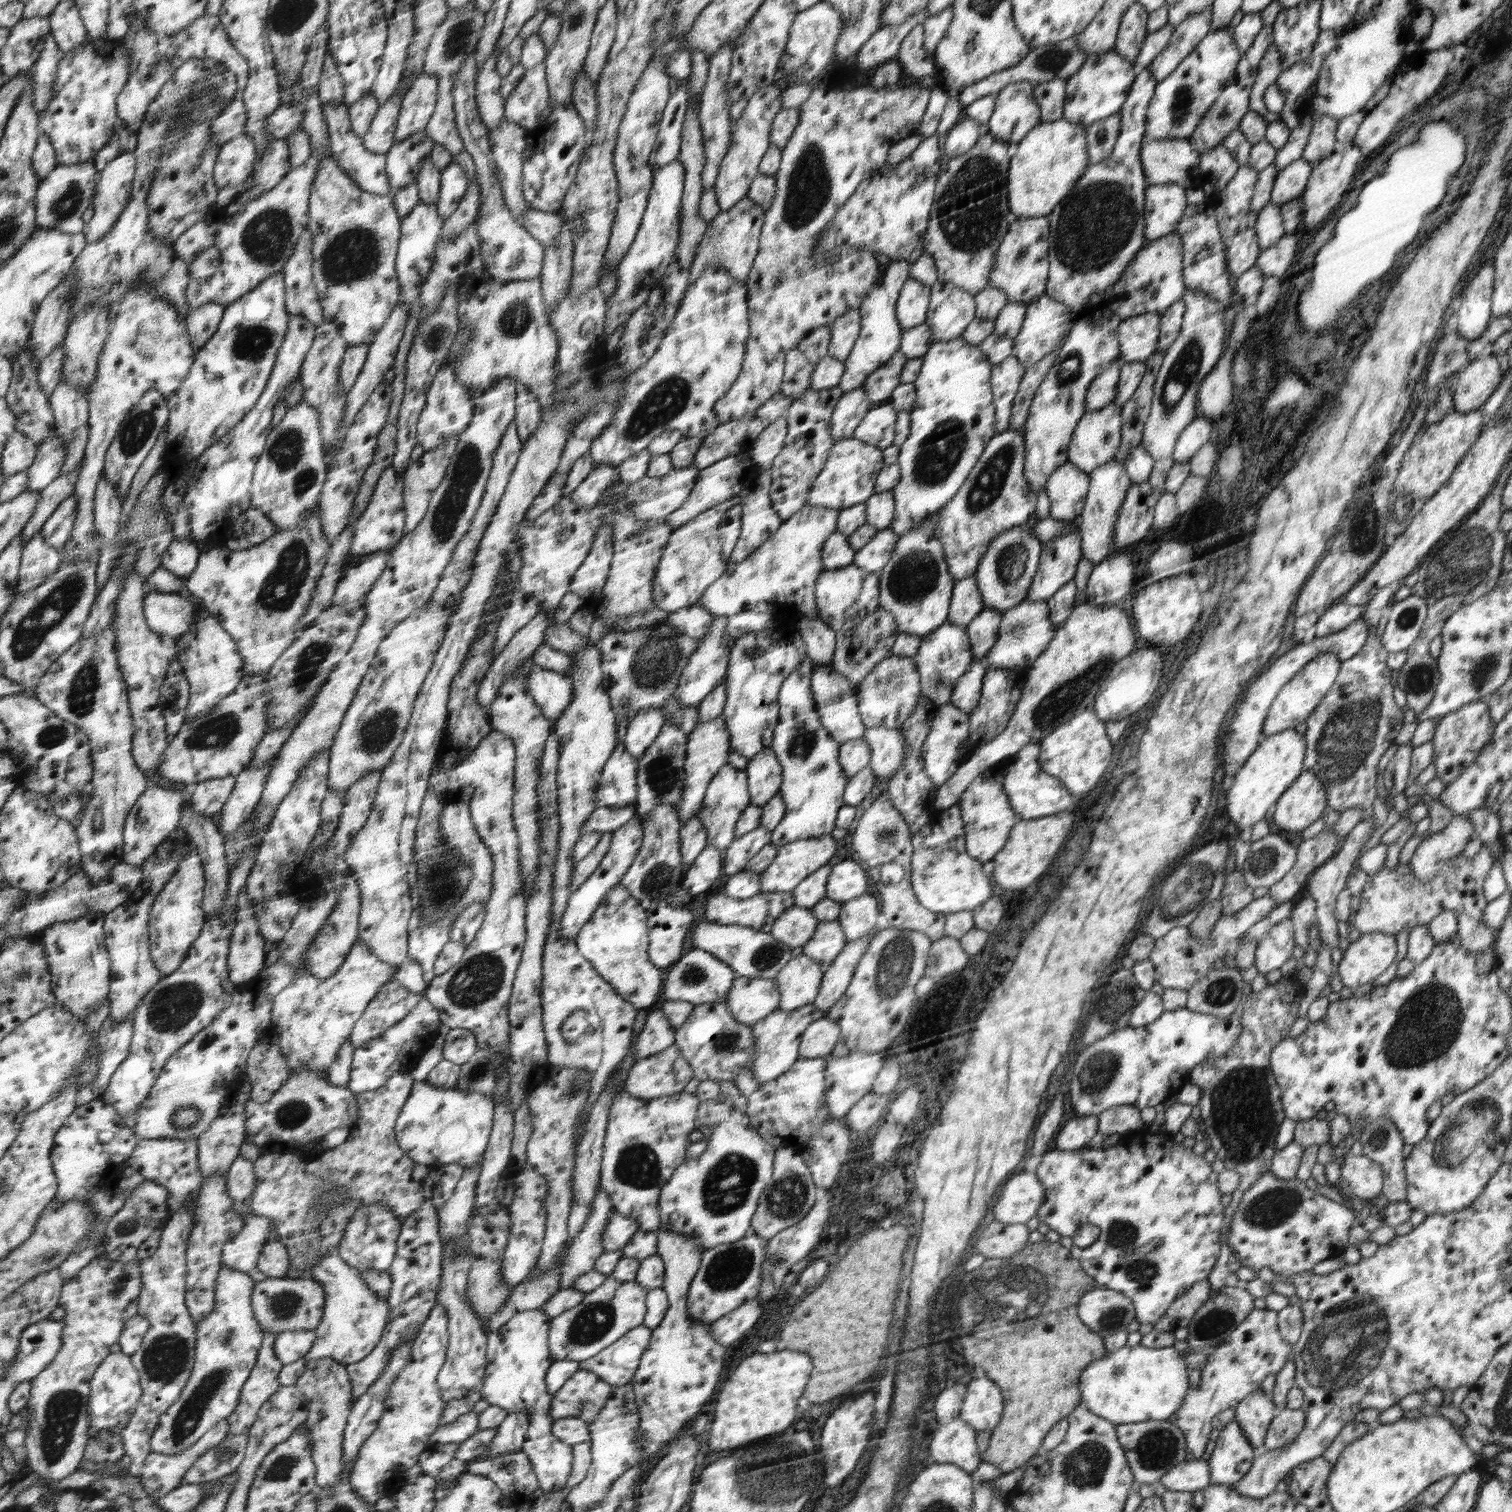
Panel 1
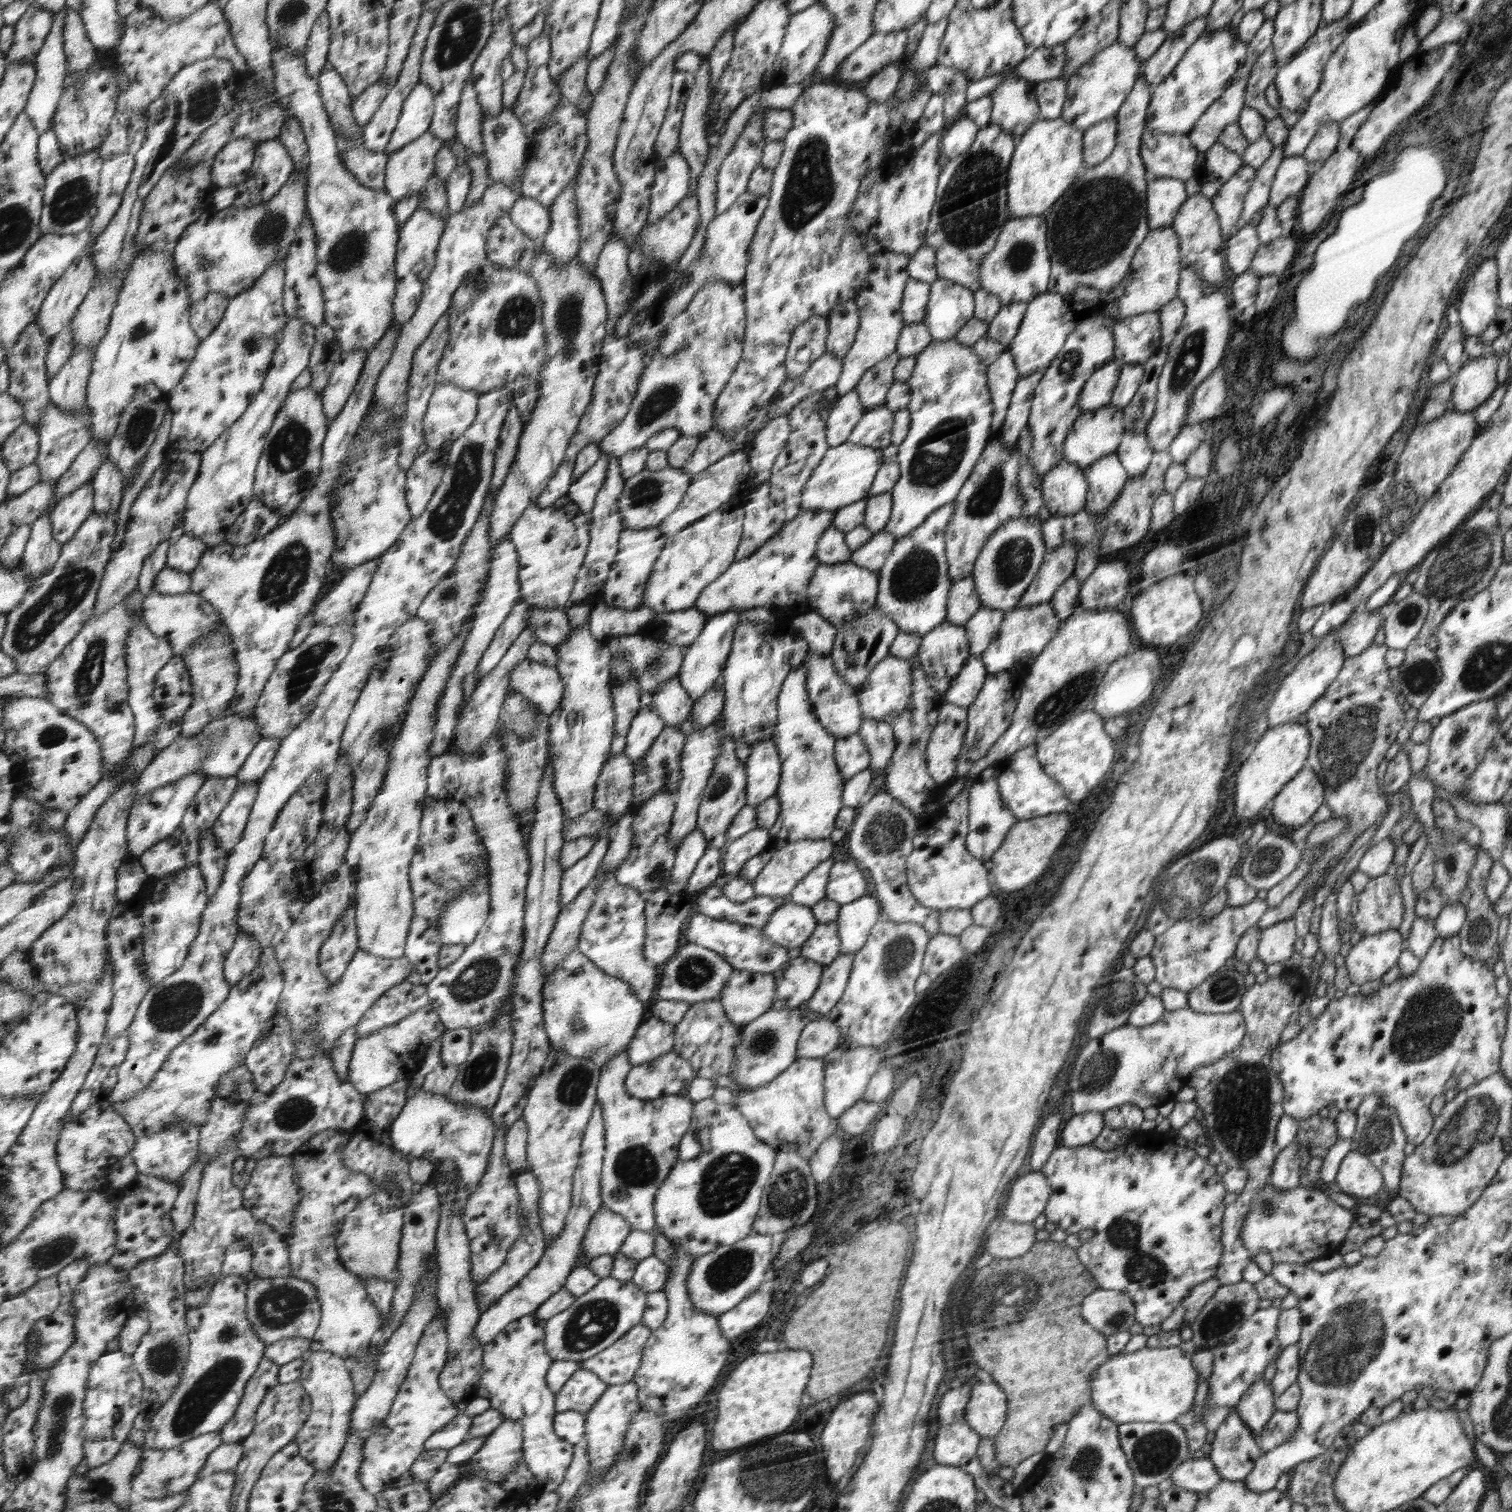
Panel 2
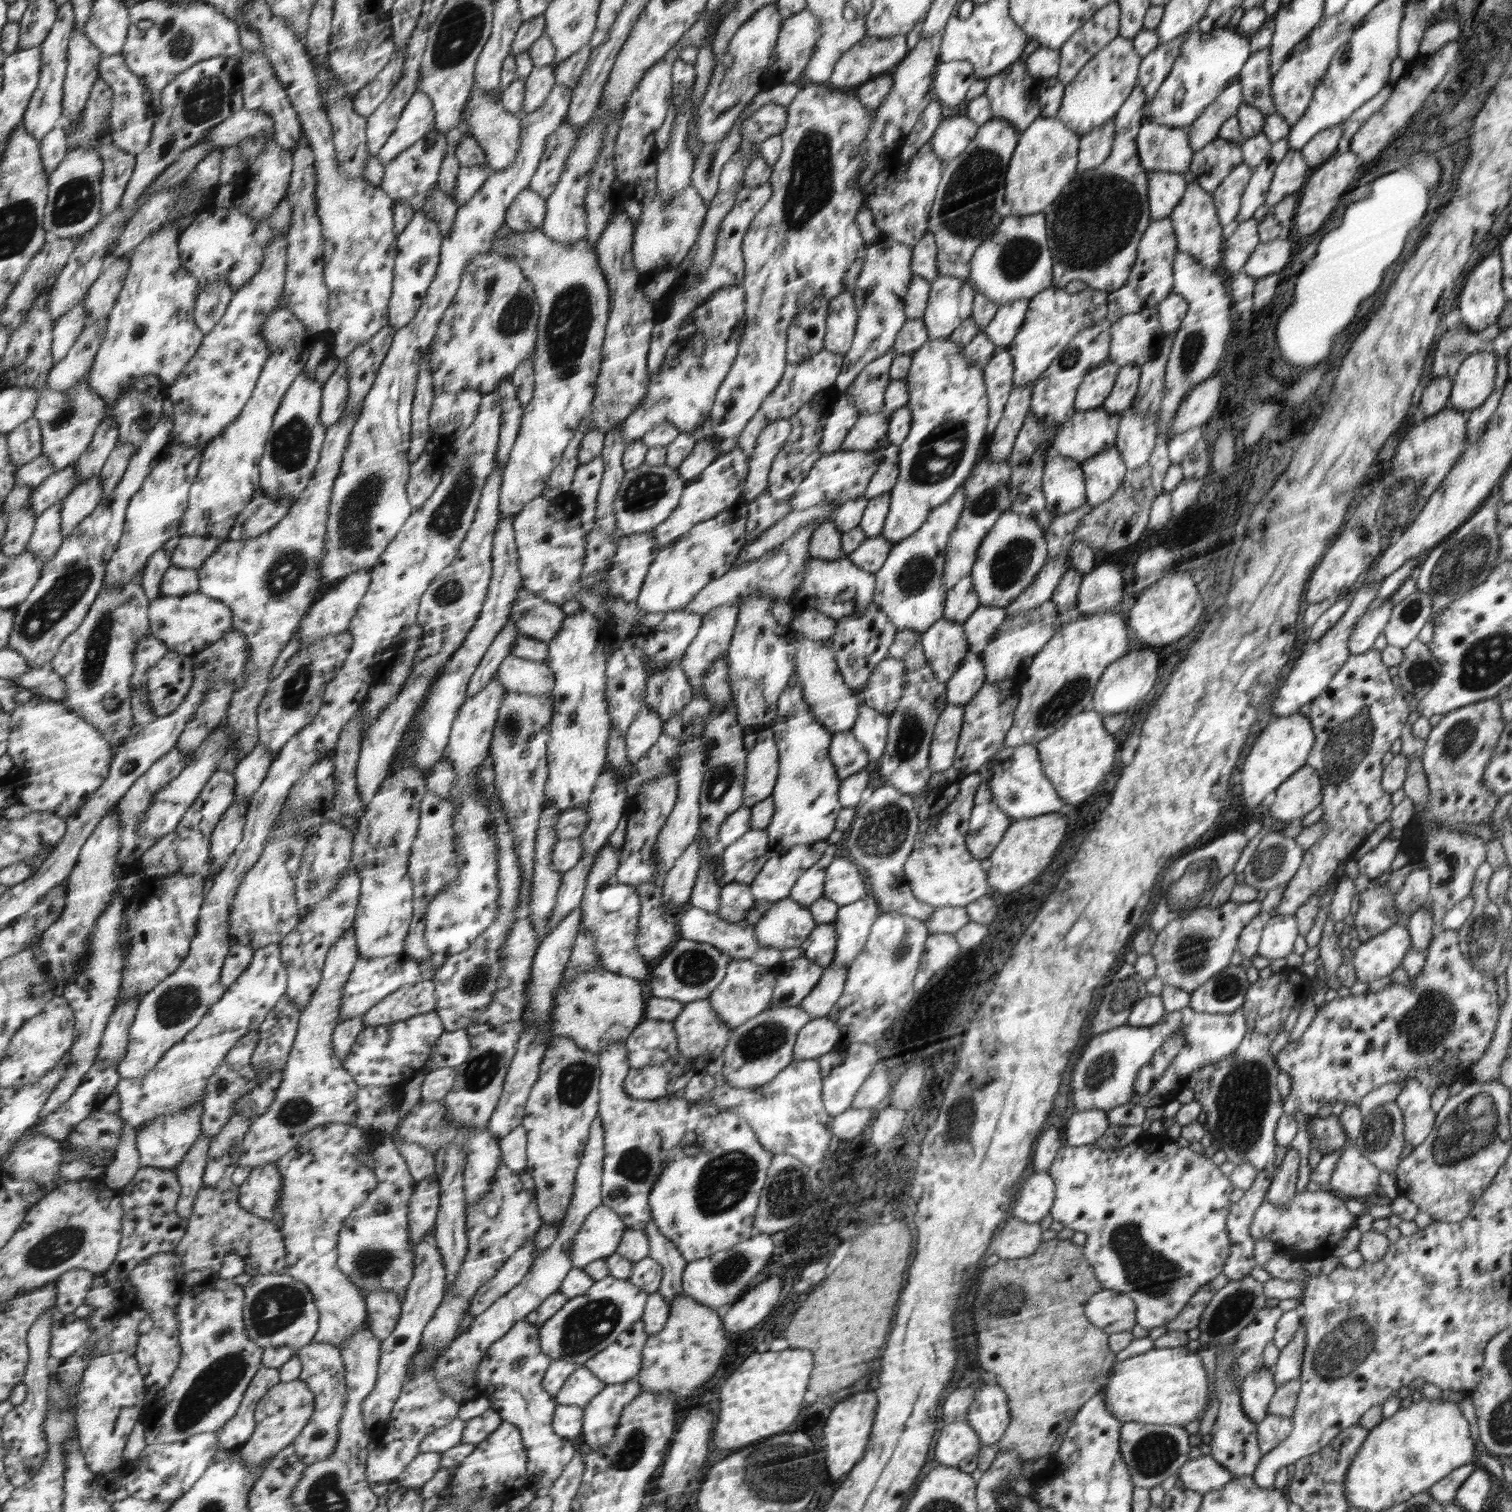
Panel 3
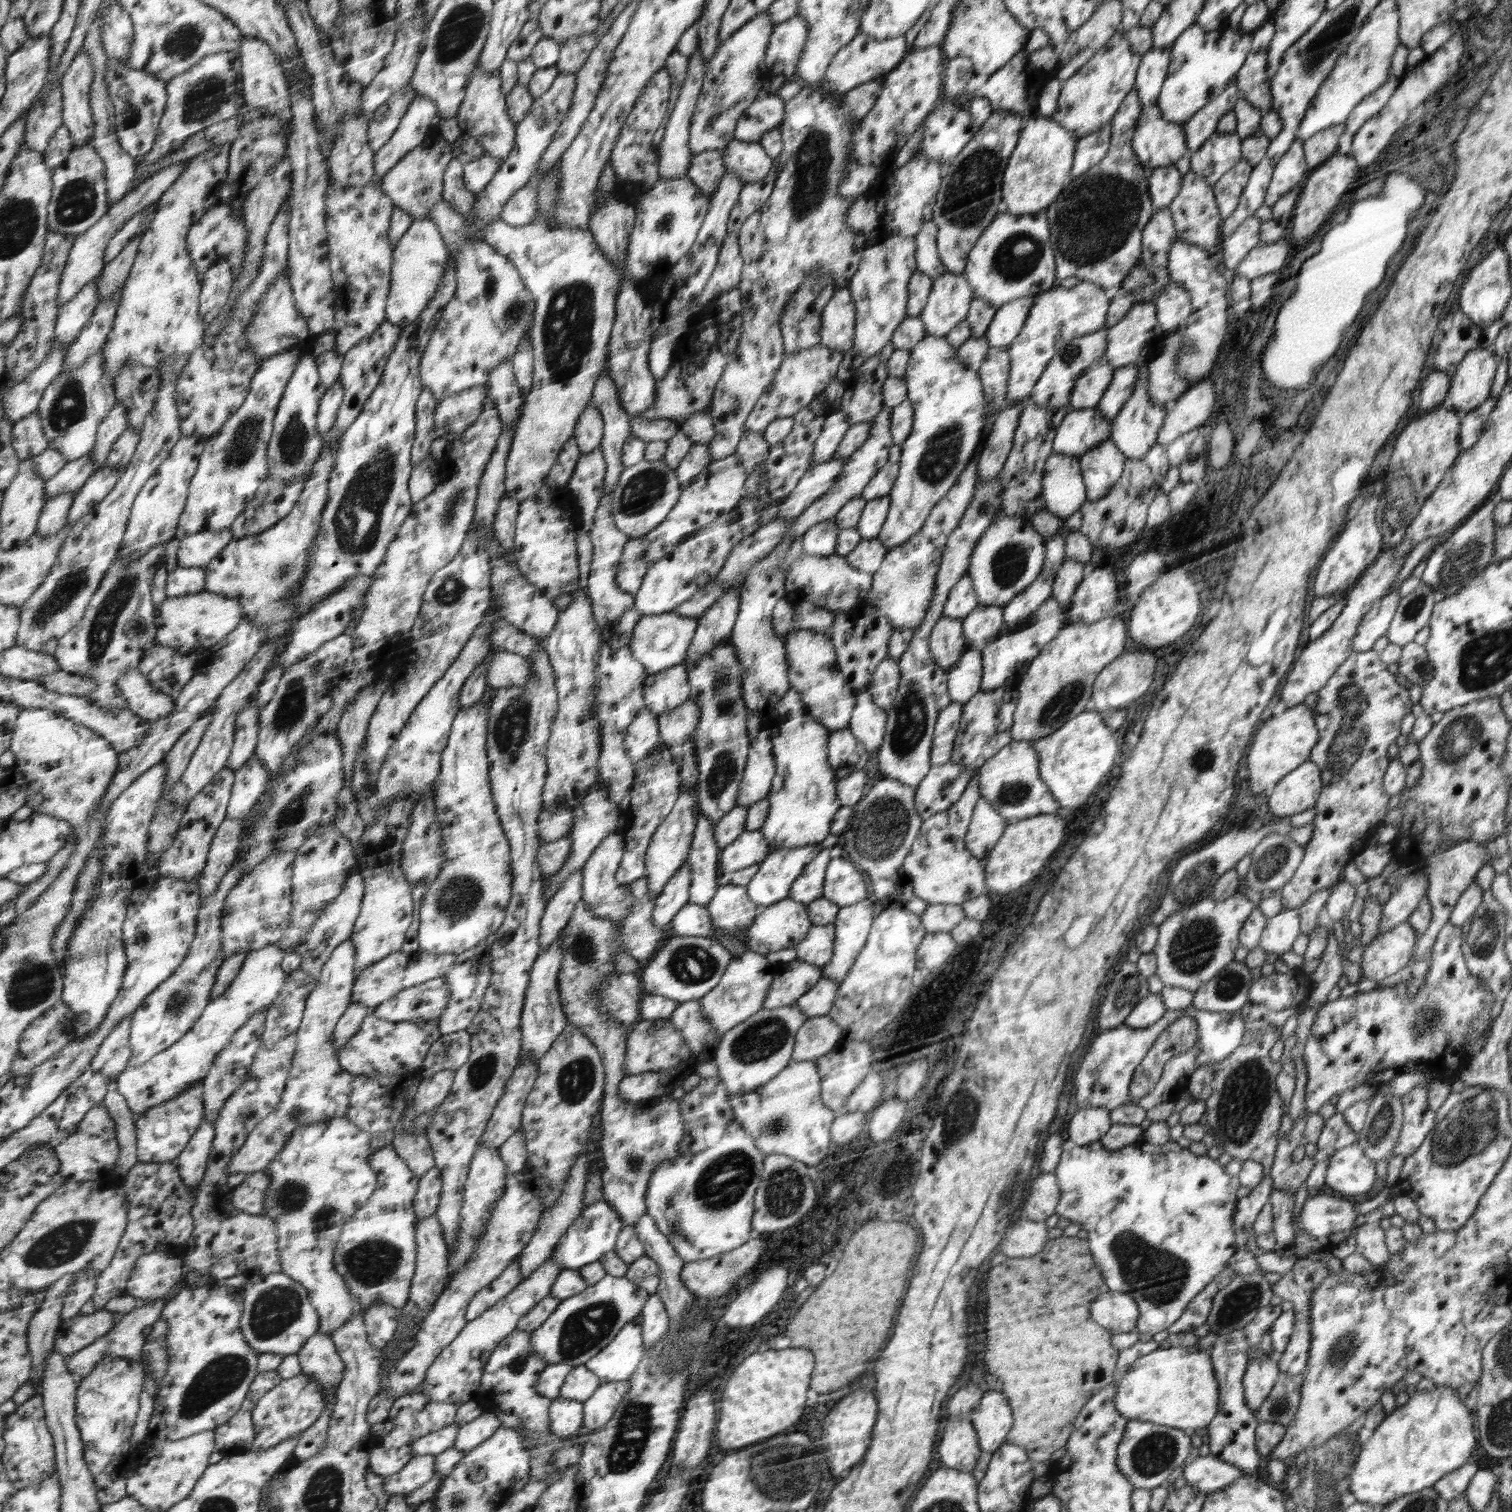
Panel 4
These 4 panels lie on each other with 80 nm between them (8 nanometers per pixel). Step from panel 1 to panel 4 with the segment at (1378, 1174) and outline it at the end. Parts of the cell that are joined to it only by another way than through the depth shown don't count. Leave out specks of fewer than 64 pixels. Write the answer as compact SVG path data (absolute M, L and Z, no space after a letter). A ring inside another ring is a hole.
M1356 1143L1338 1150L1329 1159L1324 1188L1341 1197L1370 1191L1376 1181L1375 1162Z

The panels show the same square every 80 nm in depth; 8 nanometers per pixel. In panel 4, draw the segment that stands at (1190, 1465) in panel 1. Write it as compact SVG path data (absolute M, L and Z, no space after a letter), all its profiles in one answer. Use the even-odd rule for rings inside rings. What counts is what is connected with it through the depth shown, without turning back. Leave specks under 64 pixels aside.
M1212 1455L1188 1460L1183 1468L1187 1484L1200 1492L1213 1493L1238 1481L1246 1473L1231 1462L1224 1462Z

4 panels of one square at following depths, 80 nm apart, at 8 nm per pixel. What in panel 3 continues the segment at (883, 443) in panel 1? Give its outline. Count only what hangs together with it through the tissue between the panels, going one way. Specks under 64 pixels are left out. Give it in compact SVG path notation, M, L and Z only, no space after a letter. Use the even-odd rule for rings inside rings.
M882 411L859 416L840 449L845 451L871 450L873 446L888 441L888 429L889 419L885 417Z

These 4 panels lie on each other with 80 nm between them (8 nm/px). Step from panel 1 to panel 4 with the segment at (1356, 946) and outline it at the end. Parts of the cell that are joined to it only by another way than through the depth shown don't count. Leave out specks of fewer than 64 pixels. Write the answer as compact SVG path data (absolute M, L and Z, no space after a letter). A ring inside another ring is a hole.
M1407 920L1383 932L1364 946L1361 976L1379 981L1404 968L1411 960L1417 938L1416 931Z

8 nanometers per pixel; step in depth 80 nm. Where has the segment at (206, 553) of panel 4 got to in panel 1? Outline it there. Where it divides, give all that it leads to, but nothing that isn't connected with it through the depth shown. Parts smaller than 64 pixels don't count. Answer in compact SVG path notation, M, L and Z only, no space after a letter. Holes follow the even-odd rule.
M189 537L174 544L164 553L163 566L182 577L189 578L196 570L197 560L202 553L196 540Z

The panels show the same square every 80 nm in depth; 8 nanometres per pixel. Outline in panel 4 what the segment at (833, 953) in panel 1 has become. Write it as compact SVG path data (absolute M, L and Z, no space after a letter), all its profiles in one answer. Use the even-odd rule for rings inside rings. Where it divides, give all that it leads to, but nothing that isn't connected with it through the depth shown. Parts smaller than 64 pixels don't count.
M834 923L824 926L811 925L811 930L802 942L795 946L797 960L823 968L834 956Z

